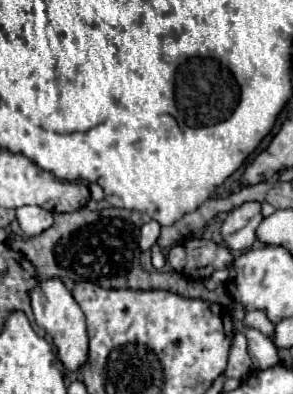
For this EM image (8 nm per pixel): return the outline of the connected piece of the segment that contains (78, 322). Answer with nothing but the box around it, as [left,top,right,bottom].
[31,279,89,373]

